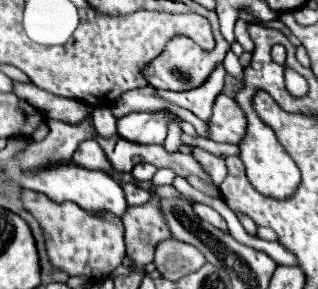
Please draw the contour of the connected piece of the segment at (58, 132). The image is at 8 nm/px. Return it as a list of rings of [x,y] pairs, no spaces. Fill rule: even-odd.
[[[88,114],[78,124],[66,124],[58,120],[48,120],[50,134],[42,142],[30,142],[24,152],[18,154],[22,168],[42,168],[52,162],[66,162],[72,158],[76,146],[82,140],[94,138],[96,128],[92,126],[92,114]]]

